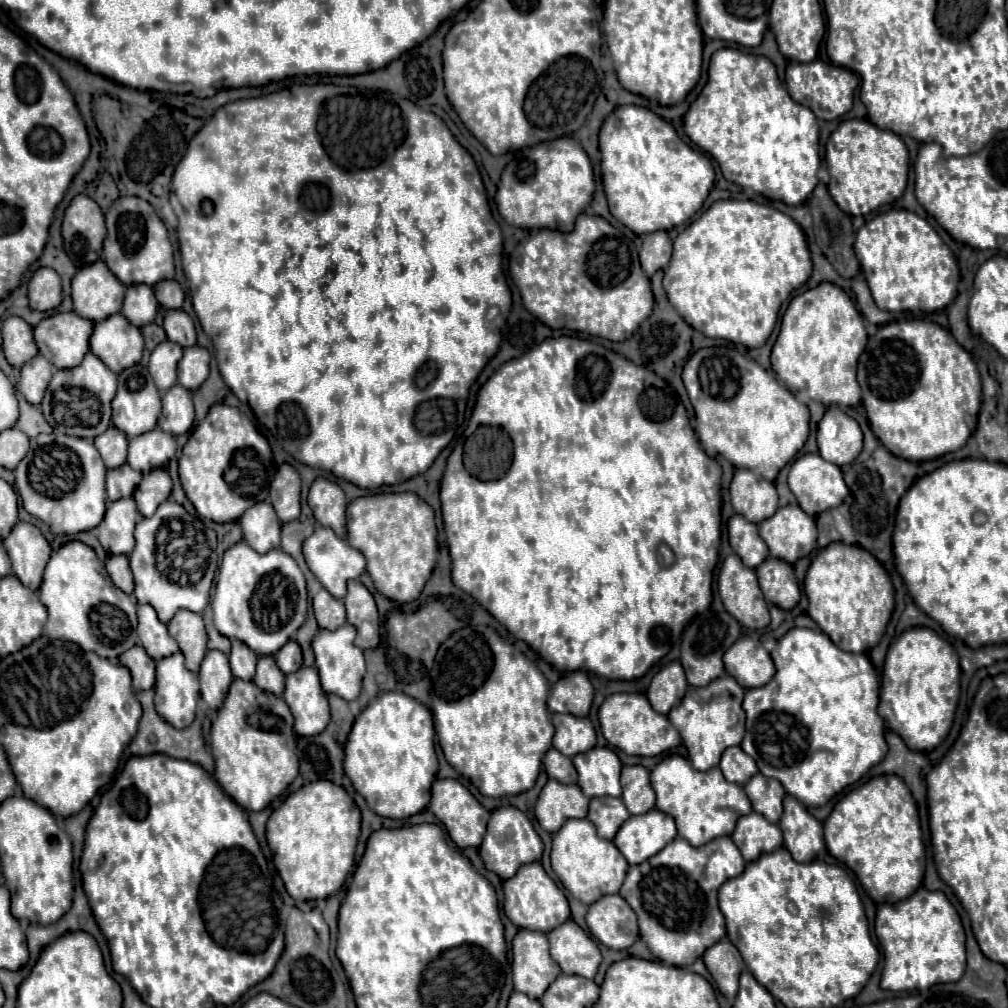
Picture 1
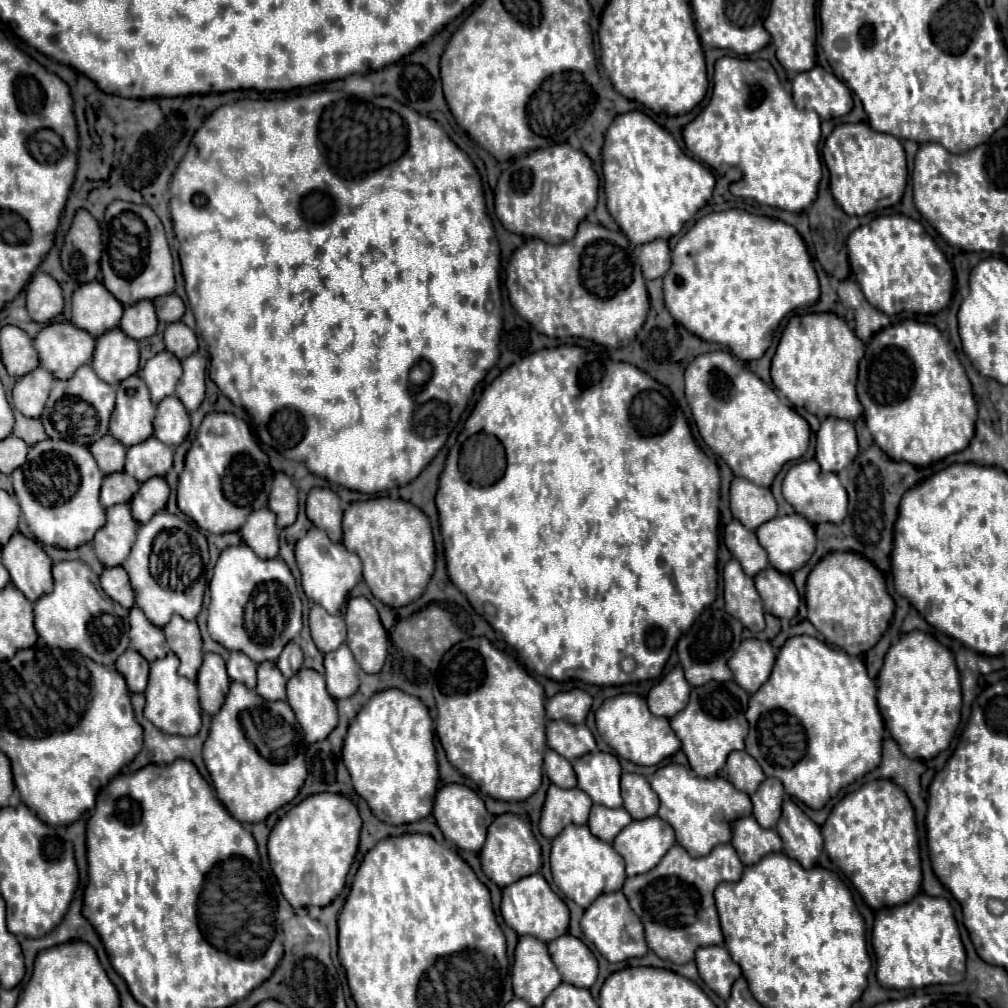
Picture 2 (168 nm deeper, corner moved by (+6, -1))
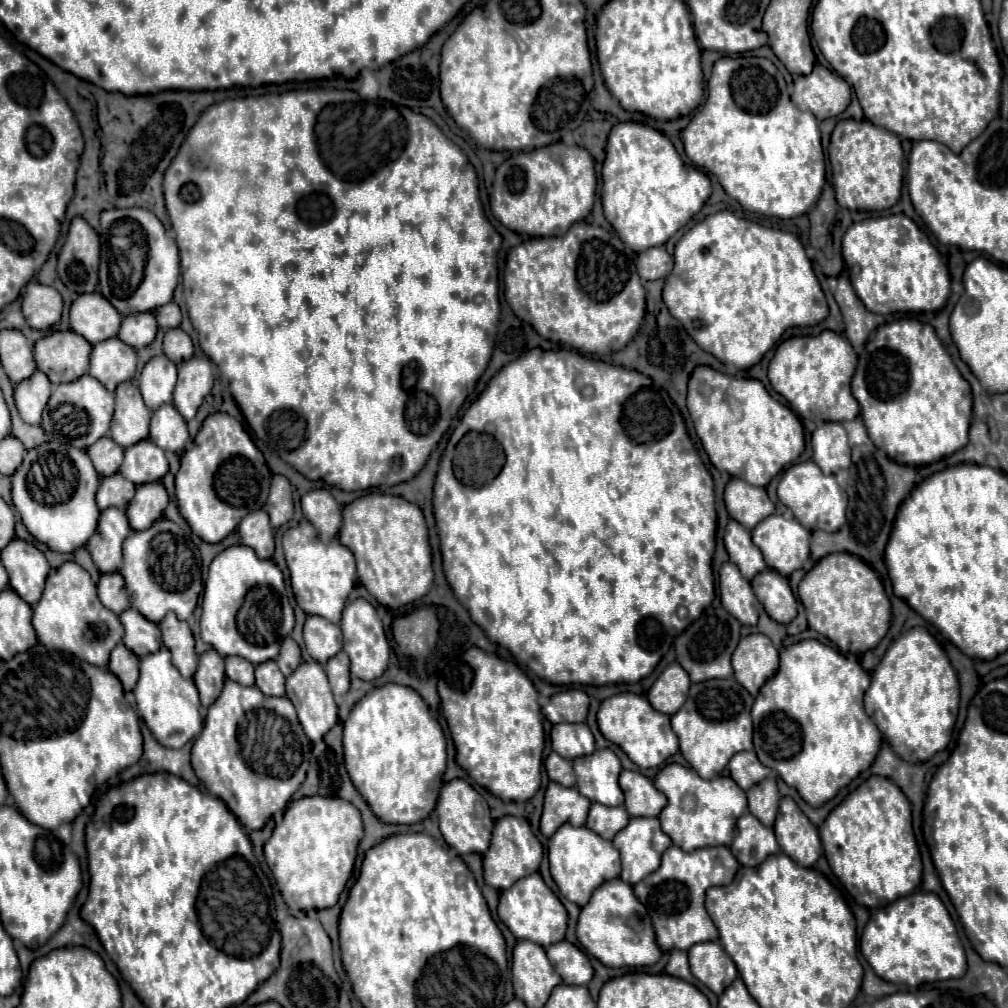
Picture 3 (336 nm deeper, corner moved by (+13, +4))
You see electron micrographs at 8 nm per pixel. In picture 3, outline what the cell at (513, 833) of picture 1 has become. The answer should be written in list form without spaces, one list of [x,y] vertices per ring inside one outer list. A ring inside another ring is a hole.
[[[502,816],[496,820],[494,830],[492,830],[492,846],[484,854],[484,880],[488,886],[496,890],[506,890],[510,888],[516,880],[538,872],[538,866],[542,862],[542,844],[530,830],[530,824],[526,818],[516,818],[516,816]]]

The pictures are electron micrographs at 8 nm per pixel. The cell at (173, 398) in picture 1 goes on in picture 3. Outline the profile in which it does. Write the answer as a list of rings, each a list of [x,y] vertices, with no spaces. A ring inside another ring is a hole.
[[[170,402],[160,406],[160,410],[154,410],[150,424],[150,440],[154,444],[158,444],[162,450],[176,452],[186,446],[188,438],[186,420]]]

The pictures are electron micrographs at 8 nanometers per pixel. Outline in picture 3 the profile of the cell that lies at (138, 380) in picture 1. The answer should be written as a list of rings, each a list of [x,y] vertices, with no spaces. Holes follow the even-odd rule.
[[[122,382],[116,388],[116,410],[110,422],[110,438],[128,448],[148,438],[148,418],[152,410],[142,400],[142,394],[134,382]]]

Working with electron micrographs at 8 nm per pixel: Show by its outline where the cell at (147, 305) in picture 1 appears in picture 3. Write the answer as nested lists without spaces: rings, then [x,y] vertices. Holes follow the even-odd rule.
[[[128,314],[122,318],[118,338],[132,348],[144,348],[154,340],[156,330],[154,314]]]

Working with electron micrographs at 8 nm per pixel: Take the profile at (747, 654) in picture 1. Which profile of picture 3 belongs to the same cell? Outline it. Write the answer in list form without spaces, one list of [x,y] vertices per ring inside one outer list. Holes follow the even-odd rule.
[[[764,634],[744,636],[732,654],[734,678],[752,694],[774,676],[778,668],[778,650]]]

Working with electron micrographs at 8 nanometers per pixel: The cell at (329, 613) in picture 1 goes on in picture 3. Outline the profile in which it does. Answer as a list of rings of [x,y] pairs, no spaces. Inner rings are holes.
[[[308,616],[304,624],[304,644],[308,654],[316,662],[324,664],[328,658],[342,650],[342,630],[326,618]]]

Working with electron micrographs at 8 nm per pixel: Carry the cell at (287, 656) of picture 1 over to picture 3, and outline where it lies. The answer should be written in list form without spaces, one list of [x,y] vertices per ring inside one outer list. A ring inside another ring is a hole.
[[[286,638],[286,640],[282,642],[280,654],[278,654],[276,662],[278,662],[280,672],[282,672],[284,676],[290,676],[290,674],[298,668],[298,664],[302,662],[302,656],[300,656],[298,644],[296,644],[292,638]]]

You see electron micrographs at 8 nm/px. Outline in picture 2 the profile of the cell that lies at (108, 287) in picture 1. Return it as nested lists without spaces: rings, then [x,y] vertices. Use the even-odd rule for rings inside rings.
[[[85,283],[73,293],[71,299],[71,321],[75,327],[87,331],[91,337],[119,327],[123,305],[99,283]]]

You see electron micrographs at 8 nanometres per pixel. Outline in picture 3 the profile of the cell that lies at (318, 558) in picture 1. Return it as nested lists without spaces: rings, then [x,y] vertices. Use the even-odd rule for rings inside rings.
[[[300,522],[296,528],[286,530],[282,538],[282,546],[286,554],[286,564],[290,570],[292,592],[296,596],[298,606],[306,614],[318,614],[338,624],[344,602],[356,582],[354,554],[338,540],[322,542],[316,528],[310,522]]]

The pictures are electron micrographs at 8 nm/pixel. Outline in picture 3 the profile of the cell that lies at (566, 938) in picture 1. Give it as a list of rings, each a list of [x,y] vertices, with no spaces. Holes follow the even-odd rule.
[[[560,940],[548,946],[546,954],[564,984],[588,984],[590,982],[592,964],[588,956],[574,944],[570,944],[568,940]]]

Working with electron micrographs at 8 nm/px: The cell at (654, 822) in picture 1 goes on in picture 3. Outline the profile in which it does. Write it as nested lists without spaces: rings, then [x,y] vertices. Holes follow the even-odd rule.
[[[630,818],[628,826],[616,834],[612,844],[622,856],[620,878],[636,884],[660,866],[660,858],[672,840],[662,832],[658,818]]]

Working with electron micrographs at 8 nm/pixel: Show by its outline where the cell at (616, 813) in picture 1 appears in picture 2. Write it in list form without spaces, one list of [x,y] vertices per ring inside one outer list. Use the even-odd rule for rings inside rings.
[[[593,805],[591,817],[589,817],[589,829],[601,841],[611,843],[615,835],[619,835],[619,831],[627,827],[631,821],[633,821],[631,815],[623,807],[609,809],[603,805]]]

